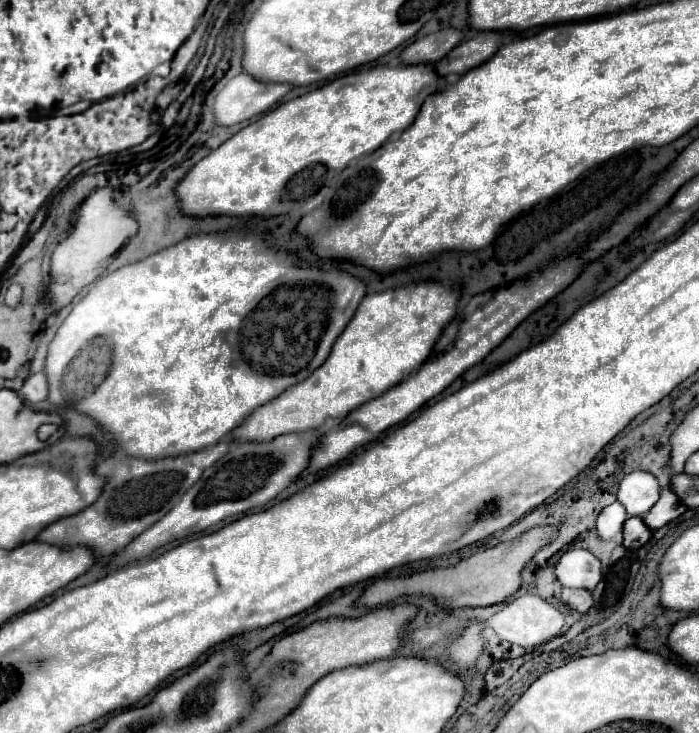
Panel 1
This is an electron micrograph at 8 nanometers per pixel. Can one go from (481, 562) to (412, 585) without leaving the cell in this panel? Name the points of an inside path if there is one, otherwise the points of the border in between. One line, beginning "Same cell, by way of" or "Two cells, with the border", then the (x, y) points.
Same cell, by way of (449, 583)

